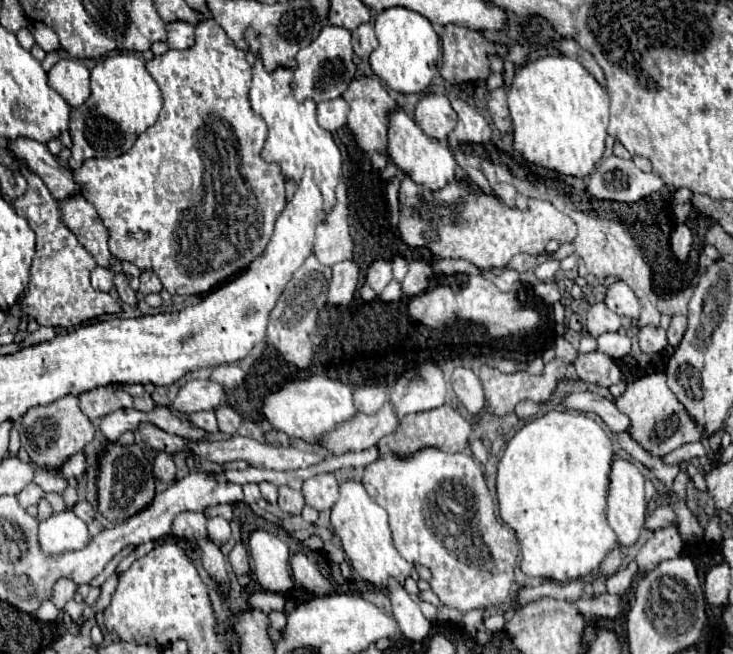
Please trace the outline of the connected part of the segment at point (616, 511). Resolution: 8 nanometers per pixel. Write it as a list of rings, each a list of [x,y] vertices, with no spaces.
[[[613,455],[611,471],[609,471],[609,489],[607,489],[607,521],[613,527],[613,531],[619,537],[619,543],[623,547],[633,545],[639,539],[639,533],[645,523],[647,515],[647,501],[645,501],[645,489],[643,489],[645,477],[637,469],[635,463]]]

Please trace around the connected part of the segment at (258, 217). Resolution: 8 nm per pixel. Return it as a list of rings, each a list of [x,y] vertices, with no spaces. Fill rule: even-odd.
[[[205,19],[195,27],[195,45],[193,47],[183,49],[183,51],[169,49],[167,53],[155,55],[153,59],[145,61],[145,67],[151,73],[151,77],[157,81],[157,85],[163,93],[163,109],[159,113],[157,123],[153,127],[149,127],[147,131],[143,131],[137,137],[135,145],[127,153],[113,157],[113,159],[87,159],[83,163],[83,167],[79,171],[75,171],[75,179],[77,179],[77,183],[81,183],[81,195],[97,209],[99,217],[109,227],[109,233],[111,233],[109,249],[117,259],[129,261],[129,263],[137,265],[139,269],[153,269],[157,273],[159,281],[163,283],[163,287],[171,295],[207,293],[215,285],[225,281],[227,277],[249,267],[249,263],[257,255],[261,255],[261,251],[265,249],[265,245],[273,233],[275,219],[279,217],[279,213],[285,207],[285,179],[281,179],[281,171],[277,171],[277,167],[273,167],[273,163],[265,163],[261,159],[261,149],[265,145],[267,131],[265,131],[265,121],[257,119],[257,115],[253,113],[251,103],[249,103],[251,65],[245,61],[245,53],[241,49],[233,47],[233,43],[229,43],[229,37],[225,35],[225,31],[221,31],[221,27],[217,27],[217,23],[213,19]]]

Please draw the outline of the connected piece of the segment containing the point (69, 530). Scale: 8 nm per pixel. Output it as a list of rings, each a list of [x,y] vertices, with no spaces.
[[[69,509],[39,523],[39,545],[47,555],[77,551],[83,549],[87,543],[87,525]]]

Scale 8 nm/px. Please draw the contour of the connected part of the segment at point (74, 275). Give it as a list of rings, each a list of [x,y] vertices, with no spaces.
[[[31,173],[27,179],[27,191],[13,201],[17,215],[23,217],[37,235],[37,251],[31,265],[29,289],[21,299],[23,313],[37,319],[39,325],[61,327],[65,331],[71,331],[77,325],[103,313],[119,313],[121,307],[109,293],[101,293],[91,287],[89,273],[93,271],[93,267],[97,267],[97,263],[77,241],[75,233],[63,223],[57,199],[49,193],[39,175]]]

